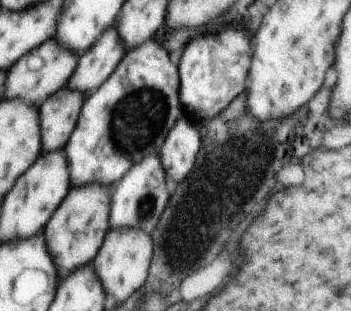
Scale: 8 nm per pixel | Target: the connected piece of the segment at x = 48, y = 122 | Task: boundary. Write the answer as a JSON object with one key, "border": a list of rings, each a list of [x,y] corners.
{"border":[[[60,89],[64,93],[52,93],[44,103],[36,107],[39,111],[40,141],[43,151],[63,149],[70,131],[74,131],[74,123],[78,123],[82,101],[87,96]]]}

